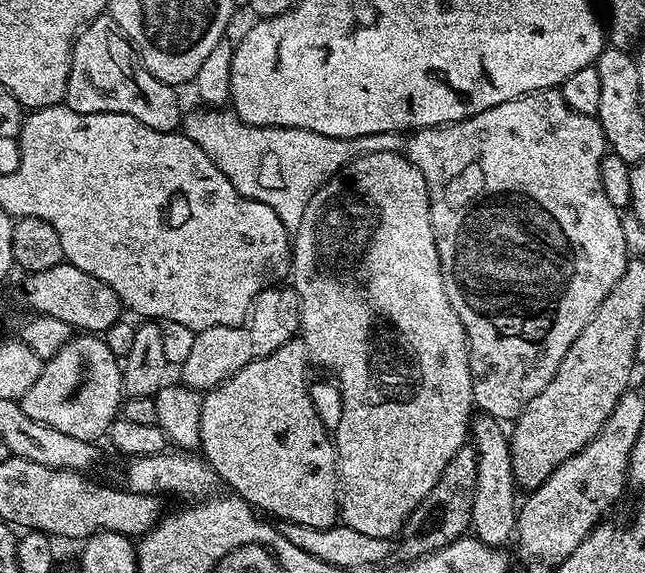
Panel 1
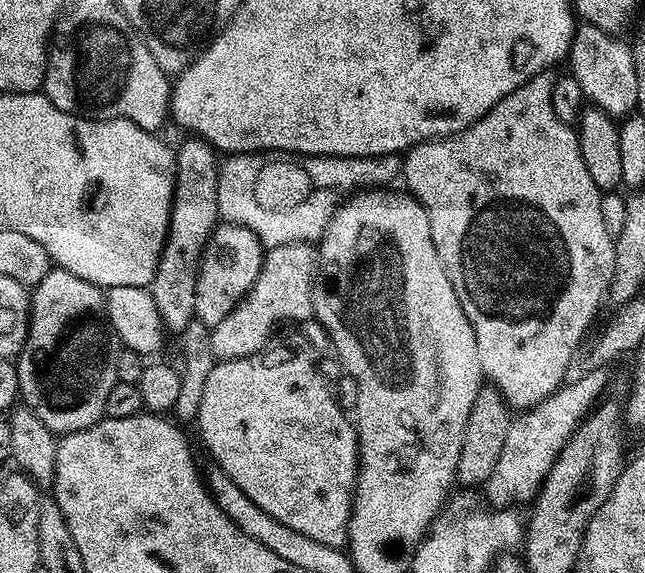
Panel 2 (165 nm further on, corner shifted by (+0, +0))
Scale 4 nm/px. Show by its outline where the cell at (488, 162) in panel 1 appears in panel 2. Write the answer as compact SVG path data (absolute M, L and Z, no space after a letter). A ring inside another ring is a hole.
M555 71L539 72L537 76L527 80L521 88L506 94L506 98L499 100L490 112L487 112L482 119L475 120L470 127L456 132L453 136L441 136L438 140L416 144L408 149L403 157L403 187L428 211L430 238L434 238L434 250L438 250L438 258L454 286L454 294L458 294L458 302L462 310L466 310L466 318L470 318L470 326L474 326L474 334L478 342L478 362L484 371L484 379L500 393L501 400L512 410L532 409L536 404L542 403L547 396L558 391L565 383L568 367L572 364L572 355L575 354L580 339L587 334L588 327L591 326L592 319L600 308L600 303L609 295L614 274L616 241L602 218L602 190L594 182L594 178L590 178L586 170L586 162L582 162L577 129L573 125L562 122L562 118L554 114L554 102L550 102L550 94L554 94L556 78Z

